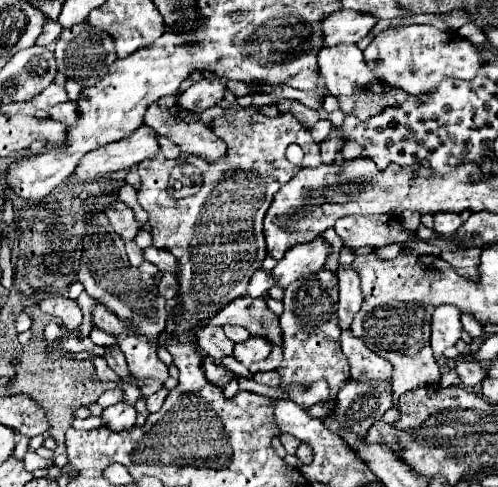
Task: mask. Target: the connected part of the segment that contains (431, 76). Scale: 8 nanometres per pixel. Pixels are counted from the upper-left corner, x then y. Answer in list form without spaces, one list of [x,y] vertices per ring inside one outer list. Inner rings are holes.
[[[426,24],[390,28],[378,34],[364,50],[364,60],[378,78],[392,86],[400,86],[410,94],[424,94],[426,90],[434,90],[434,86],[438,86],[444,76],[470,80],[482,64],[478,58],[478,48],[472,42],[450,36],[450,32],[442,32]]]

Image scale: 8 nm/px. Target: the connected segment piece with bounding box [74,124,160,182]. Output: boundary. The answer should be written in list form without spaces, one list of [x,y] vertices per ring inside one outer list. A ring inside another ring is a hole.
[[[142,124],[128,138],[106,144],[86,154],[86,158],[82,158],[74,170],[74,182],[100,180],[114,170],[132,168],[146,158],[154,158],[158,150],[158,134],[150,126]]]

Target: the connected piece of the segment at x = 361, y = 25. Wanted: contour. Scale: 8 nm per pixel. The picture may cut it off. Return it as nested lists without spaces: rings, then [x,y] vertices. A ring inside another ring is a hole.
[[[342,10],[342,12],[328,14],[318,24],[322,28],[324,46],[334,46],[342,42],[356,44],[370,32],[370,28],[376,24],[376,18],[354,10]]]

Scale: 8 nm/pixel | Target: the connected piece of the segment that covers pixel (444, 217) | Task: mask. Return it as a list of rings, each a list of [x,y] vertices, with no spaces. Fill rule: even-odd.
[[[450,212],[434,214],[434,228],[436,228],[436,232],[452,236],[454,230],[458,230],[458,226],[462,226],[462,220],[460,220],[458,214],[450,214]]]

